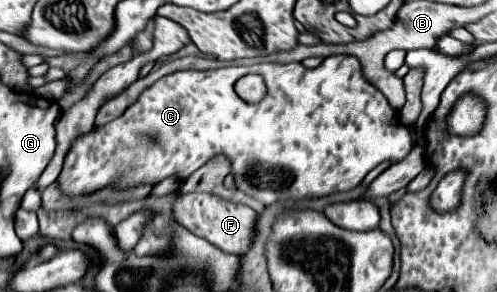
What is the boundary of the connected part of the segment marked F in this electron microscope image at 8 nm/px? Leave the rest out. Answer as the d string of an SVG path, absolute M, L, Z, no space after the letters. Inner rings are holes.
M190 193L190 195L182 195L174 203L174 213L176 213L176 219L182 227L186 227L190 233L194 233L198 237L204 237L206 241L210 241L224 253L240 255L252 243L256 211L246 205L230 203L230 201L224 201L224 199L210 195L210 193Z

